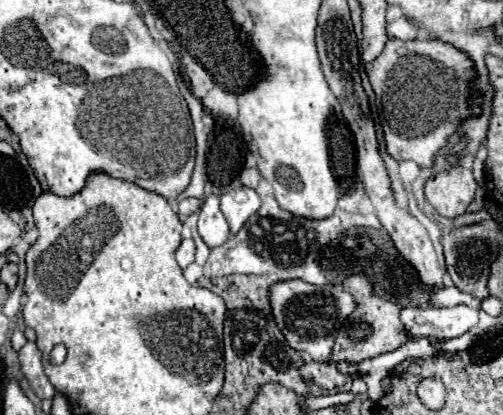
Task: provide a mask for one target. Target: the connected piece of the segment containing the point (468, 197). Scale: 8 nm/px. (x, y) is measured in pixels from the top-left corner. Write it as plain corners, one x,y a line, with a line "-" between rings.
452,167
448,171
436,173
424,185
428,203
440,215
450,219
466,211
466,207
474,199
474,191
476,191
474,175
464,167

